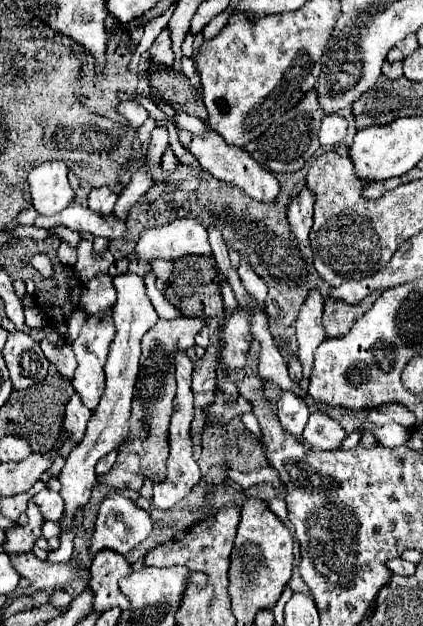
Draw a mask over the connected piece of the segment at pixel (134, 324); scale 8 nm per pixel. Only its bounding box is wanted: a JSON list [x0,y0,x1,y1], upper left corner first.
[60,273,158,531]

